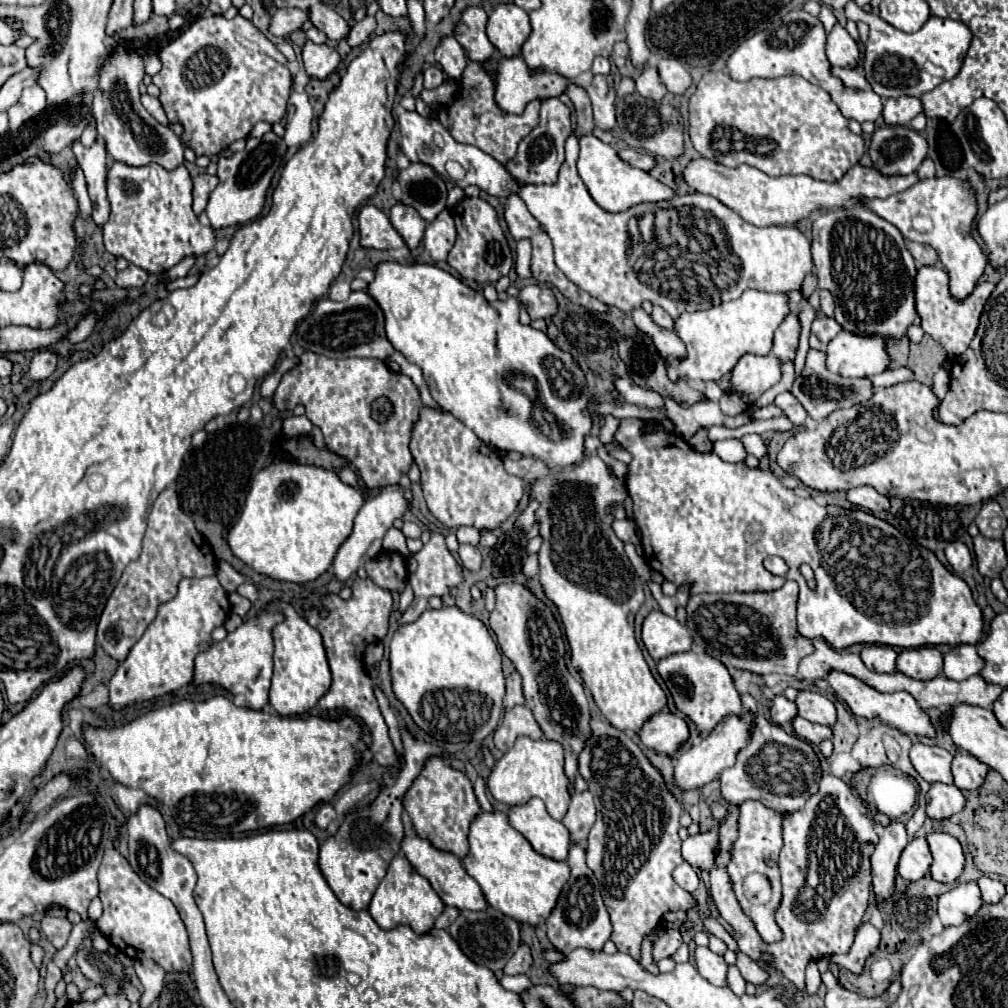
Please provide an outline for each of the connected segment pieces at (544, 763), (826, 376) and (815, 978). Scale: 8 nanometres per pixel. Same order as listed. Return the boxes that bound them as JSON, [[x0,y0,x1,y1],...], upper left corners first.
[[488,739,570,819],[792,349,874,419],[806,961,822,995]]

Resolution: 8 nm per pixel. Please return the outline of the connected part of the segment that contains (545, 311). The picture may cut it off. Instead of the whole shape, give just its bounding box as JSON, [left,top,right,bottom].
[518,285,558,319]

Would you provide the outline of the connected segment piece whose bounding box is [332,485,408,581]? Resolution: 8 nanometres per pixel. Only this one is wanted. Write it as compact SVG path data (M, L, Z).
M398 485L384 487L380 495L376 495L374 499L370 499L370 501L366 501L362 505L362 509L358 511L358 515L354 519L354 529L352 529L350 537L340 545L338 555L336 555L334 563L332 563L332 569L334 569L334 573L336 573L336 577L340 581L346 581L352 573L356 573L358 567L362 567L366 561L370 561L370 559L374 559L378 555L378 551L382 549L384 533L392 527L392 523L398 517L402 517L402 513L406 509L408 509L408 503L406 503L406 499L402 495L402 489Z

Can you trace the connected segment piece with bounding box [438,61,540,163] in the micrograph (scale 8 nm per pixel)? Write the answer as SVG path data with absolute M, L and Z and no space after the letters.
M468 61L468 67L458 83L458 97L450 105L450 111L448 111L448 107L442 107L438 111L438 121L450 131L450 135L456 141L472 143L478 149L482 149L484 153L488 153L490 157L494 157L496 161L508 163L516 155L520 141L538 125L540 99L534 99L532 103L528 103L528 107L520 115L500 111L500 107L494 101L496 83L492 83L492 75L488 75L488 71L484 71L484 63L488 63L488 61L482 61L482 63Z

